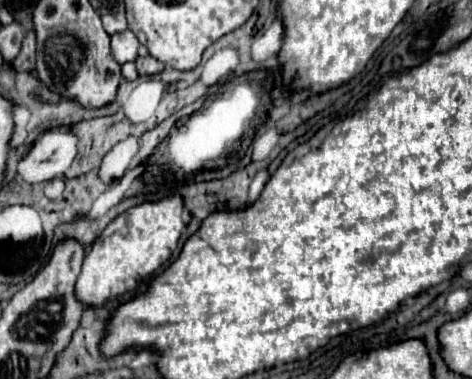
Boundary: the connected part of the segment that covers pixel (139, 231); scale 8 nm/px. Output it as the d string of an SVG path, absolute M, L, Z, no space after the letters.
M174 194L156 202L142 202L128 208L86 248L86 260L76 282L78 300L88 306L102 306L104 302L118 298L134 290L144 278L152 276L162 264L166 264L178 246L184 222L182 222L184 198Z

